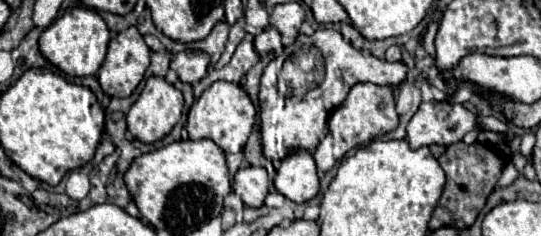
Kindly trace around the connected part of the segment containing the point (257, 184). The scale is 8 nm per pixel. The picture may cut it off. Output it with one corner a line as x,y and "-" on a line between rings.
248,166
248,168
240,168
236,174
234,174
234,192
242,198
242,202
246,206
252,206
252,208
260,208
264,204
264,198
268,194
268,172
266,168
254,168
254,166

